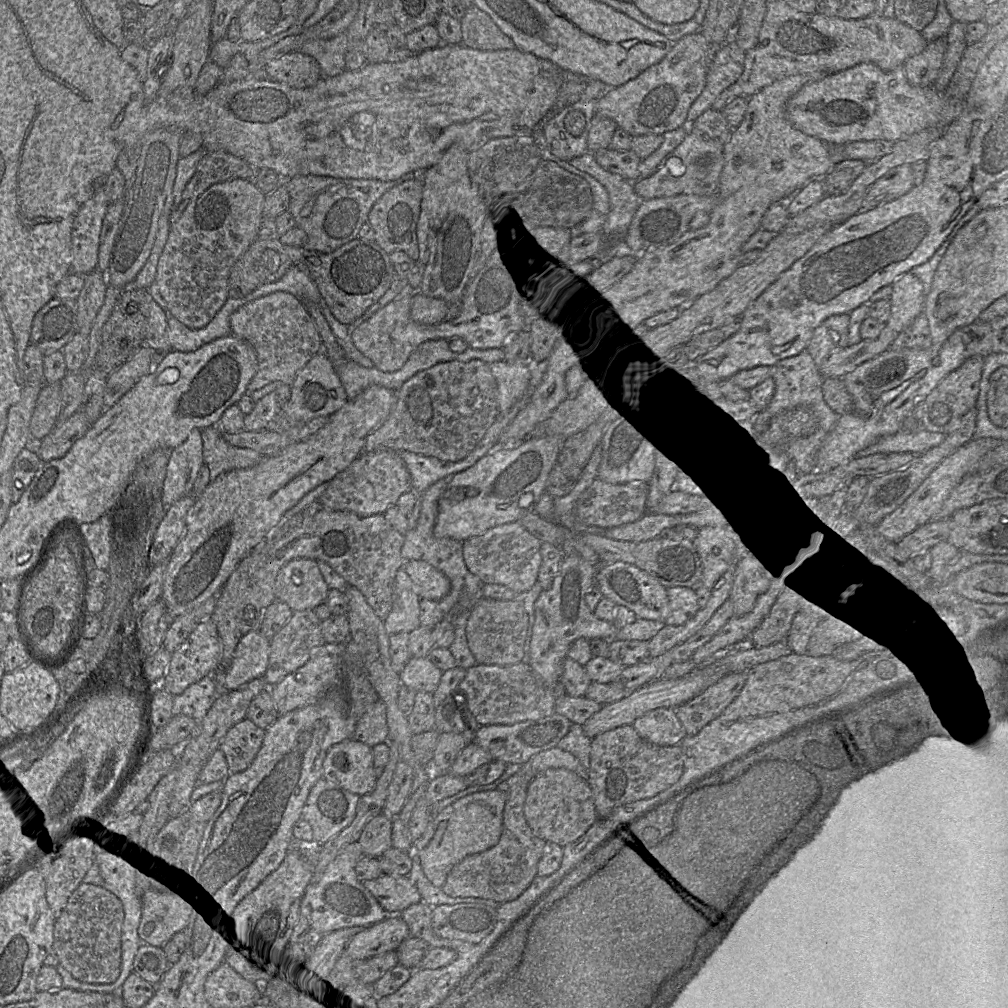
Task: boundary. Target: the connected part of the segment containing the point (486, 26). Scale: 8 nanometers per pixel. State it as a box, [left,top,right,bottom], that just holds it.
[460,5,513,51]

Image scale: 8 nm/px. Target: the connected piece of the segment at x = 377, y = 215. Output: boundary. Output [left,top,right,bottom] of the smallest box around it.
[368,180,424,260]

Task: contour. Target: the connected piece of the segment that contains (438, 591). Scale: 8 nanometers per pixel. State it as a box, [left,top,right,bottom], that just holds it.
[404,560,450,601]

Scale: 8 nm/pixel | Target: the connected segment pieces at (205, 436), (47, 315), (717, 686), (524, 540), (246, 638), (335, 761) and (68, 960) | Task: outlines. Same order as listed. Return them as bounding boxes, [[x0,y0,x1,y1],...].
[[201,425,264,482],[30,297,77,355],[675,672,746,736],[463,521,541,593],[224,631,269,690],[322,737,377,796],[53,882,123,982]]

